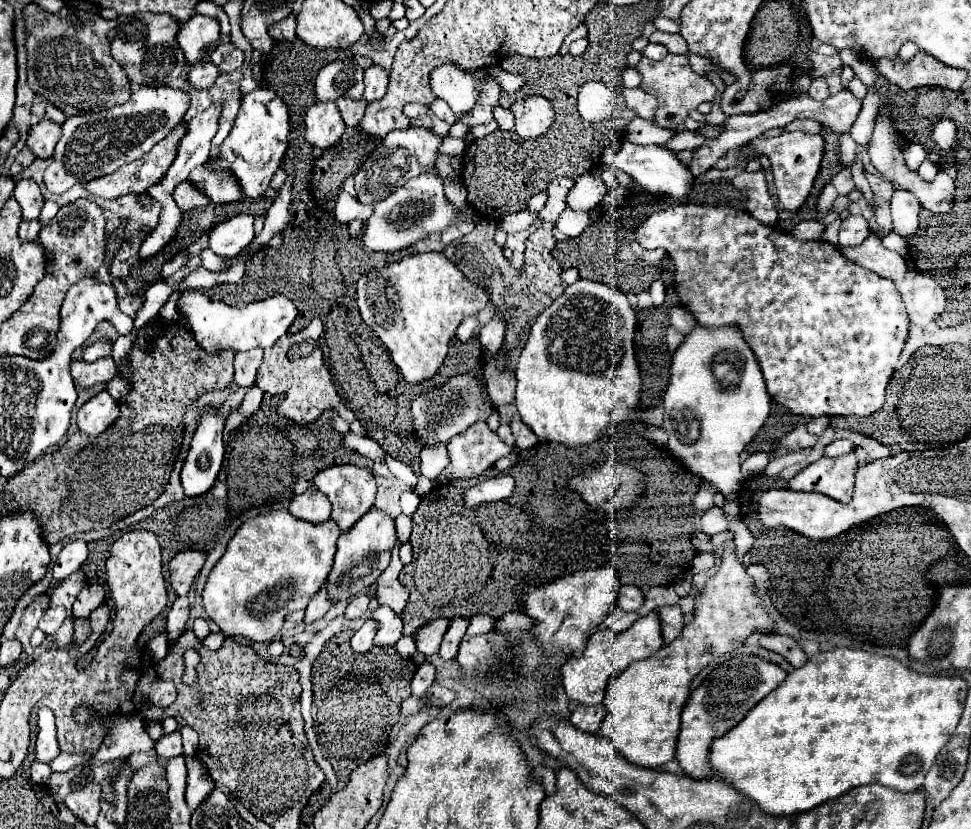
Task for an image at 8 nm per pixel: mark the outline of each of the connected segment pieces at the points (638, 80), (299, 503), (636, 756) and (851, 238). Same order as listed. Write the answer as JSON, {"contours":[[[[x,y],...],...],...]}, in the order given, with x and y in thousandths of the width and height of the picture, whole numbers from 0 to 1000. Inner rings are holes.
{"contours":[[[[645,82],[643,87],[643,104],[647,106],[657,106],[661,101],[661,92],[657,89],[655,82]]],[[[321,586],[315,596],[303,598],[303,603],[299,606],[297,618],[307,627],[315,627],[315,630],[321,630],[321,632],[332,632],[332,630],[338,627],[340,610],[338,610],[338,603],[334,601],[334,596],[330,596]]],[[[750,663],[742,688],[727,700],[727,707],[719,717],[715,745],[704,755],[702,765],[669,794],[649,801],[630,818],[621,847],[624,864],[618,878],[620,888],[624,888],[636,908],[651,922],[667,926],[684,924],[694,914],[700,859],[711,840],[711,823],[715,815],[733,796],[756,786],[770,767],[793,760],[795,745],[777,714],[777,700],[768,692],[768,685],[758,676],[756,666]]],[[[875,261],[865,273],[865,297],[886,297],[896,282],[894,265],[888,261]]]]}

